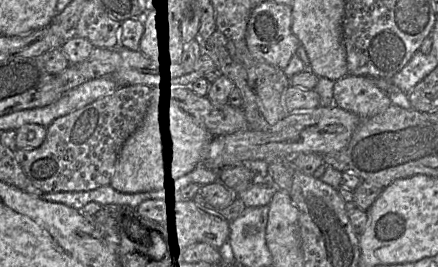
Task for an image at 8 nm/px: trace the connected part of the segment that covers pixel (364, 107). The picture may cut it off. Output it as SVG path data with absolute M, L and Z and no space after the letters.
M347 75L335 81L333 104L358 115L360 118L369 118L385 111L391 105L391 100L387 92L382 91L374 84L372 78Z

